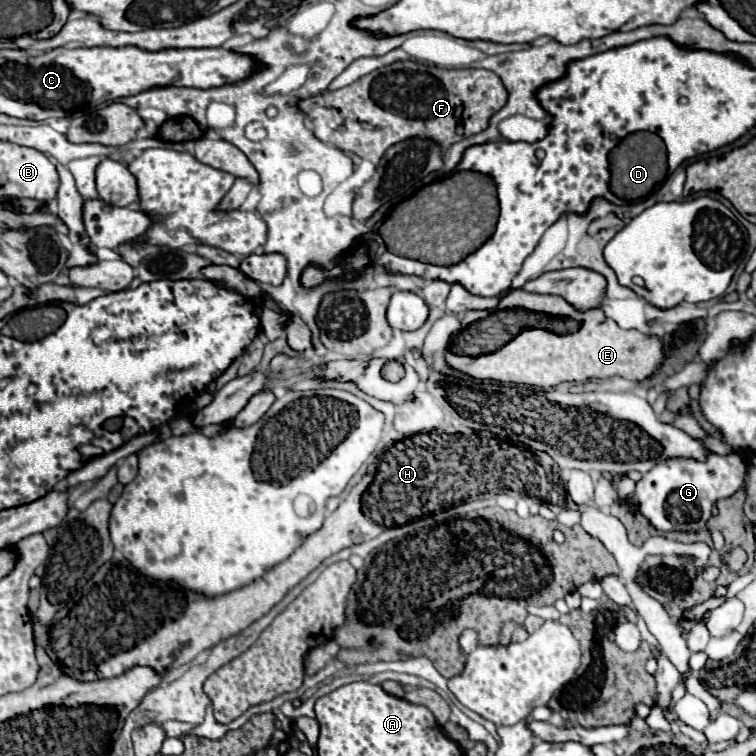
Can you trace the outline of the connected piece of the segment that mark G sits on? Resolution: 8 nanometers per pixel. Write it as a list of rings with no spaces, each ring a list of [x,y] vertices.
[[[708,453],[706,463],[696,463],[694,459],[668,459],[664,463],[656,463],[656,467],[636,483],[634,497],[640,513],[656,531],[700,533],[712,517],[712,505],[718,499],[736,493],[744,483],[744,475],[746,463],[740,453],[726,457]]]

